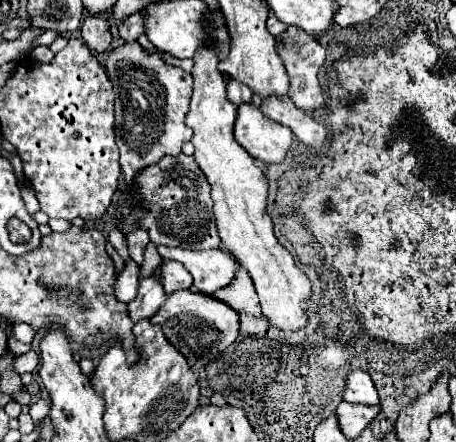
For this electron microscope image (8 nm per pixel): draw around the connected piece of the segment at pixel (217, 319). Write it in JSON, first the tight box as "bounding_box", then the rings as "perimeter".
{"bounding_box":[150,289,240,361],"perimeter":[[[184,289],[168,295],[166,303],[158,309],[158,313],[150,321],[162,327],[164,337],[170,341],[170,345],[174,345],[188,361],[190,359],[210,361],[214,355],[230,347],[240,333],[240,317],[232,307],[210,295],[196,293],[194,289]]]}

